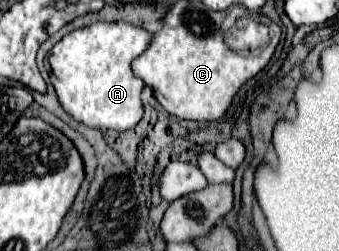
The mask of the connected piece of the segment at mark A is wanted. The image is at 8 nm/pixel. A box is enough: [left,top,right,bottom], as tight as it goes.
[48,22,152,130]

